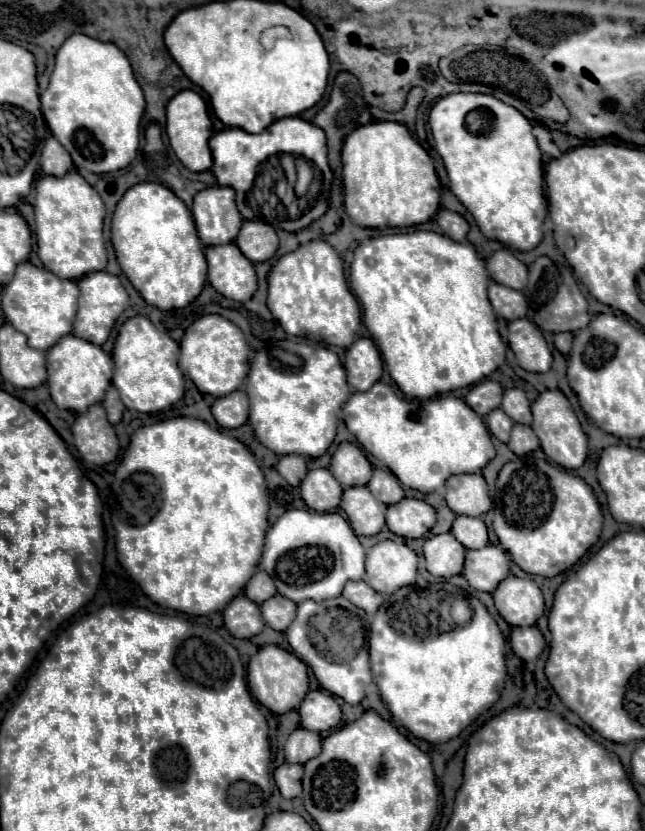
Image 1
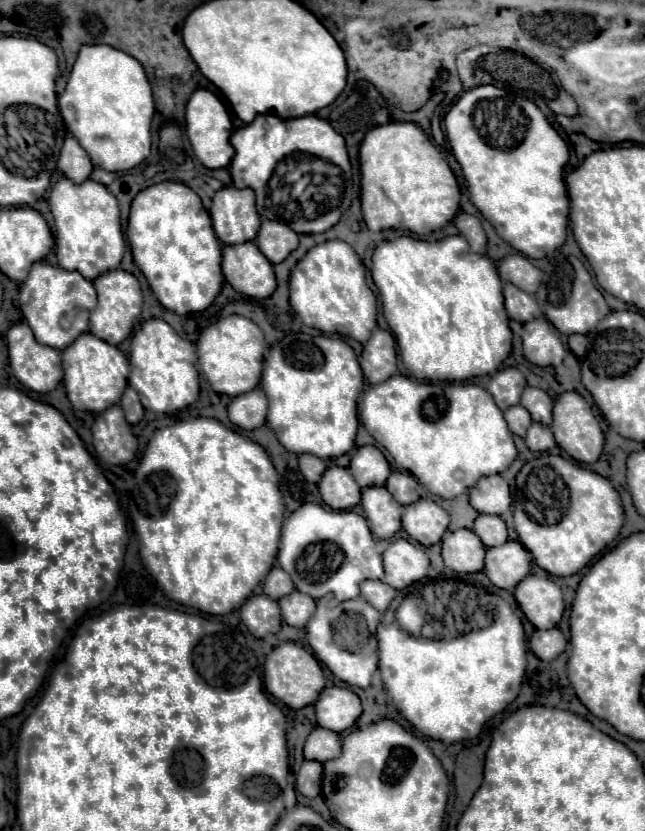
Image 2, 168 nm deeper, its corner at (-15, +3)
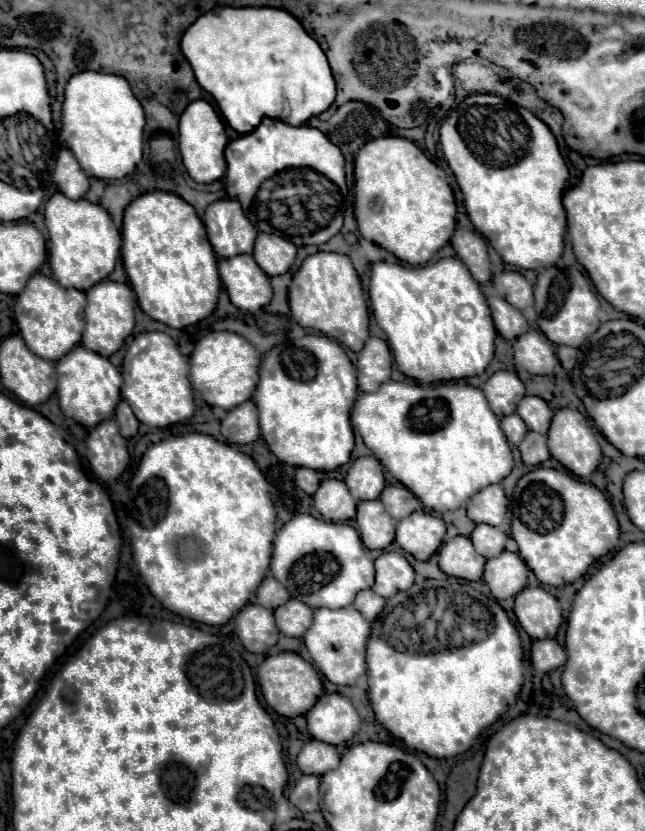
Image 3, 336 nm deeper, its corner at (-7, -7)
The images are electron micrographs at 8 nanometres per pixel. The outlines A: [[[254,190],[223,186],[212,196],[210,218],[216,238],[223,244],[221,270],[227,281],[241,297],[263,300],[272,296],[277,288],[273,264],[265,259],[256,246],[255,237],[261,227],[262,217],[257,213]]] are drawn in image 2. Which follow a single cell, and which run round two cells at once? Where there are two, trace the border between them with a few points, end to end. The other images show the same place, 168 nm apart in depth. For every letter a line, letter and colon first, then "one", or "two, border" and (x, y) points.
A: two, border (254, 242), (248, 240), (223, 246)

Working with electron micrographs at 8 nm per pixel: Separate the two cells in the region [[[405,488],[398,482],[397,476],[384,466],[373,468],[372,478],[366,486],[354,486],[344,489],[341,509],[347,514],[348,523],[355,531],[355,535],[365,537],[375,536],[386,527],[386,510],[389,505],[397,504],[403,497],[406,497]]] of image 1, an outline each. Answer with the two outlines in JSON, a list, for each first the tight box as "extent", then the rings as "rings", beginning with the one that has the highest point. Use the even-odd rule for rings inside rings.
[{"extent":[366,465,407,507],"rings":[[[377,465],[373,468],[372,478],[366,486],[377,501],[383,502],[388,507],[397,504],[407,496],[405,488],[398,482],[397,476],[384,466]]]},{"extent":[340,486,388,537],"rings":[[[367,486],[344,489],[340,507],[347,514],[348,523],[355,531],[355,535],[372,537],[386,527],[388,506],[377,501]]]}]

